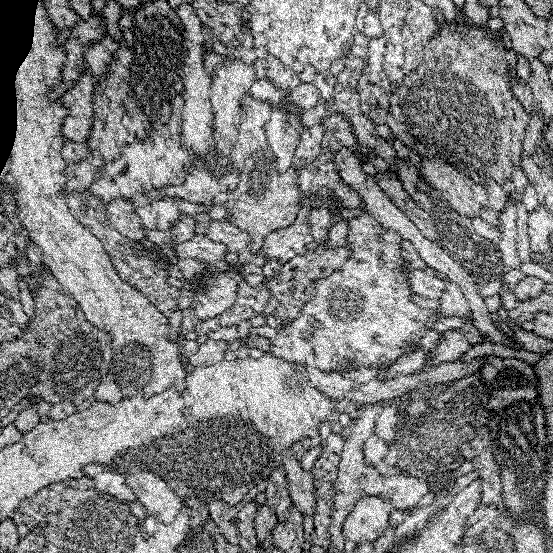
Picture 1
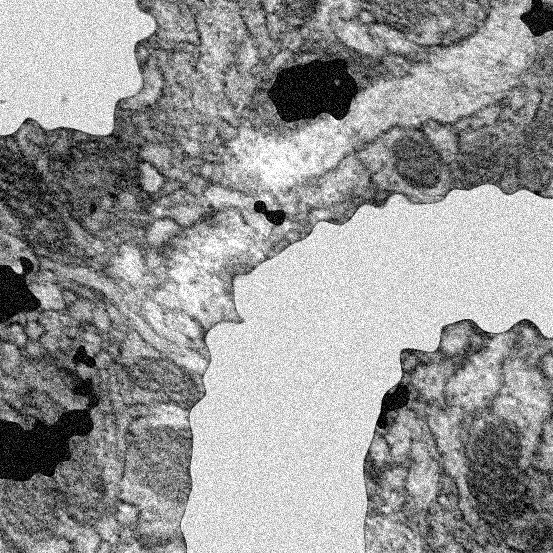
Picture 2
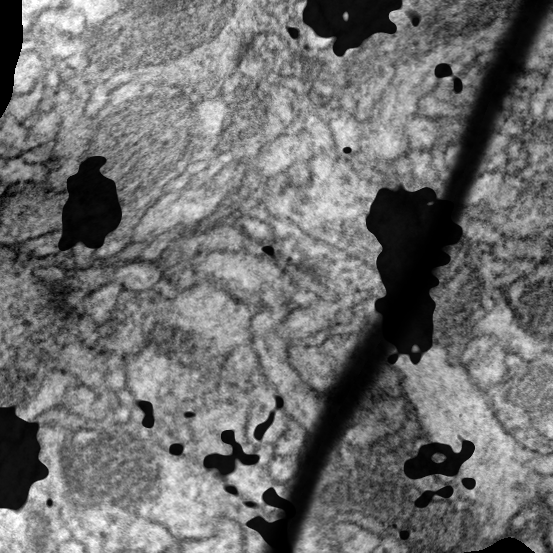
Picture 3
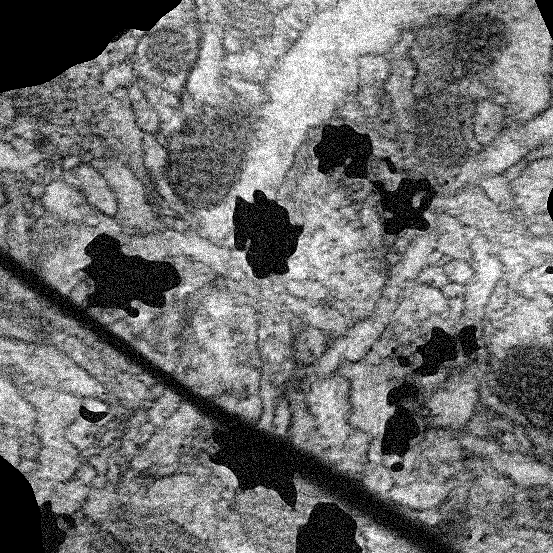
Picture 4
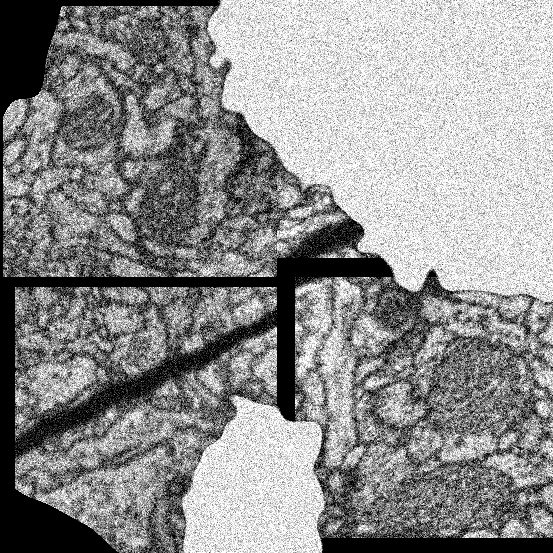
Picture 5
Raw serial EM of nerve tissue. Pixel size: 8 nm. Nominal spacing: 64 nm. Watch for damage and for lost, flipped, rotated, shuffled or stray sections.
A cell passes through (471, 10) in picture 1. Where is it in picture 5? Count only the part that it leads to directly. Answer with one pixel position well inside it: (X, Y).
(552, 449)

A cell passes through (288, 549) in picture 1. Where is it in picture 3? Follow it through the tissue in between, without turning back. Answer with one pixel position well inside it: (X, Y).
(488, 191)

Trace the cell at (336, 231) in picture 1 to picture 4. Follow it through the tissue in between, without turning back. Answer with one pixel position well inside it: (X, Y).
(282, 418)

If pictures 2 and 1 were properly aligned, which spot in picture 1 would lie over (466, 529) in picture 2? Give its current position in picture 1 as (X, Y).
(201, 12)

